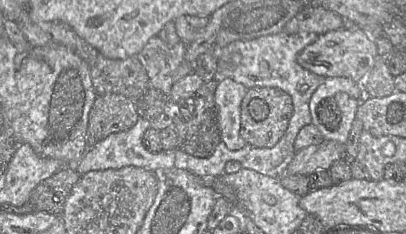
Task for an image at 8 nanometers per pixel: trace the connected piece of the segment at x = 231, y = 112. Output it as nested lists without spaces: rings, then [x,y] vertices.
[[[220,78],[215,90],[217,123],[221,140],[229,150],[238,150],[247,143],[240,136],[241,102],[247,88],[232,78]]]

